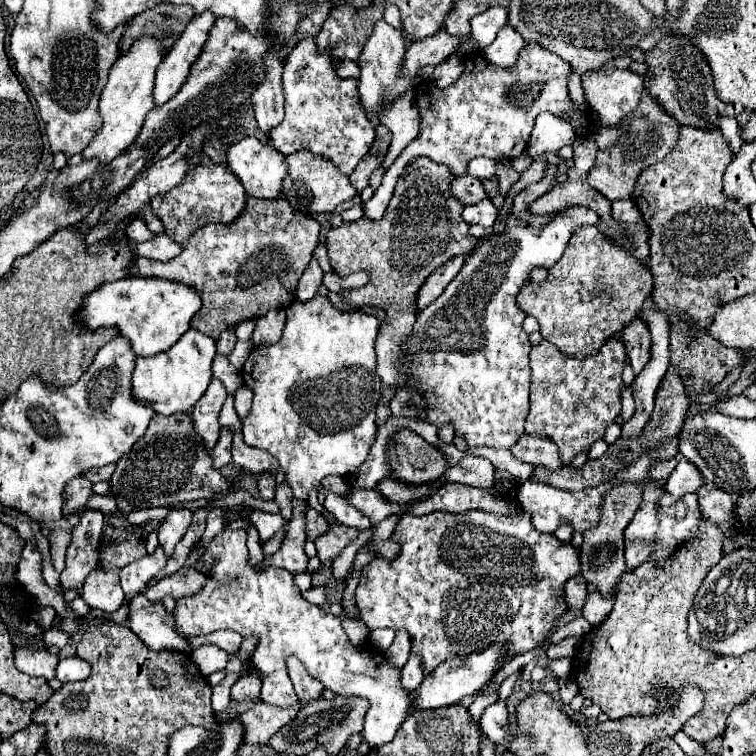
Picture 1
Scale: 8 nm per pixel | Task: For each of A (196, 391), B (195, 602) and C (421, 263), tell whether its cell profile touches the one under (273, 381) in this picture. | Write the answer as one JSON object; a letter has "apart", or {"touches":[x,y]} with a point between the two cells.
{"A":"apart","B":{"touches":[277,567]},"C":{"touches":[376,355]}}

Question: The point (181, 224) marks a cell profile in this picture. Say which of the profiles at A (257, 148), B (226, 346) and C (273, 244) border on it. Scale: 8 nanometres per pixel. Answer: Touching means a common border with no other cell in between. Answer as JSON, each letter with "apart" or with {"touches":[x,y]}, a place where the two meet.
{"A":{"touches":[238,179]},"B":"apart","C":{"touches":[218,222]}}

